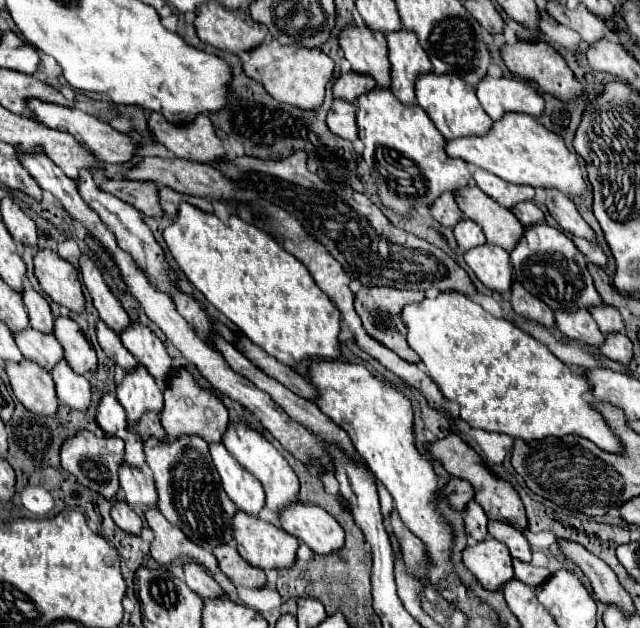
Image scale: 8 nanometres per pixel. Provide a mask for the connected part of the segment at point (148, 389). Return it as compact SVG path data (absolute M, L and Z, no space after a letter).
M140 363L134 371L124 373L124 379L116 383L116 397L126 409L130 423L140 419L140 415L144 415L146 411L160 413L164 409L162 389Z

